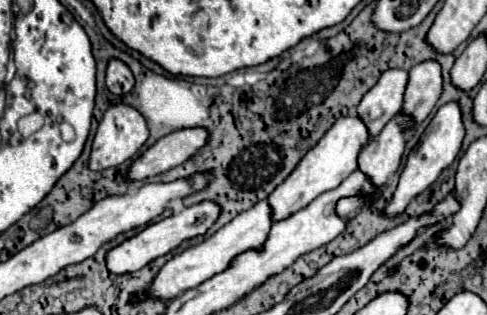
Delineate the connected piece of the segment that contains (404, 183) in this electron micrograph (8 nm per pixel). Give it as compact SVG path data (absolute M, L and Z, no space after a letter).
M448 102L436 112L432 122L426 126L416 150L412 150L408 154L404 170L402 170L400 180L398 180L398 186L394 190L394 196L384 206L384 212L388 212L388 216L402 214L408 208L410 200L416 198L418 194L422 194L440 176L440 172L454 162L454 158L458 156L458 152L462 148L462 138L464 138L464 126L462 126L462 116L460 116L458 102Z

